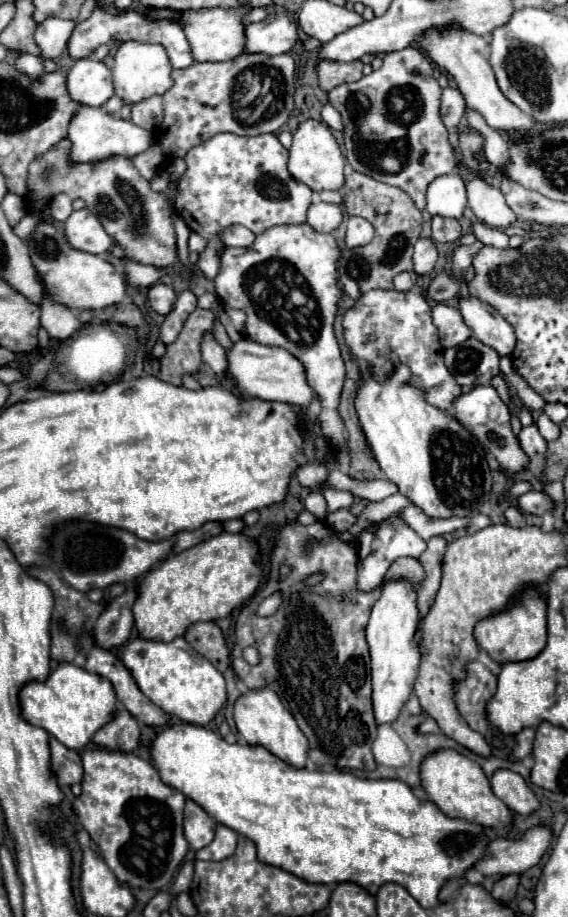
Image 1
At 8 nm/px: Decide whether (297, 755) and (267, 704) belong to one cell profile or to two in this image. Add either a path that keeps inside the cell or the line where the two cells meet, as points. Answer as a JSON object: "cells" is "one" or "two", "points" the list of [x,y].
{"cells":"one","points":[[281,716],[267,708]]}

